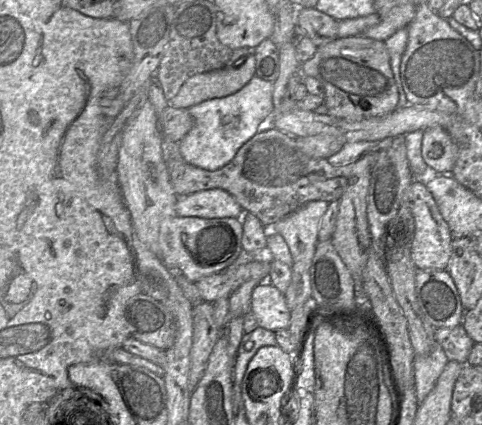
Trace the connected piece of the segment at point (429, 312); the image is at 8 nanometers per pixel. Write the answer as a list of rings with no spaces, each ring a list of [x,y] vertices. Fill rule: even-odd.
[[[446,270],[418,271],[415,282],[418,303],[428,323],[434,328],[454,328],[462,324],[465,310]]]

